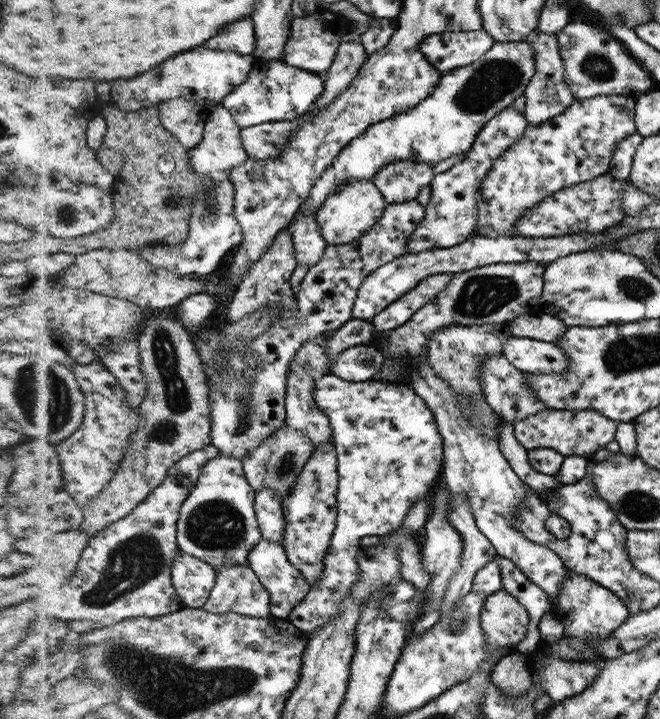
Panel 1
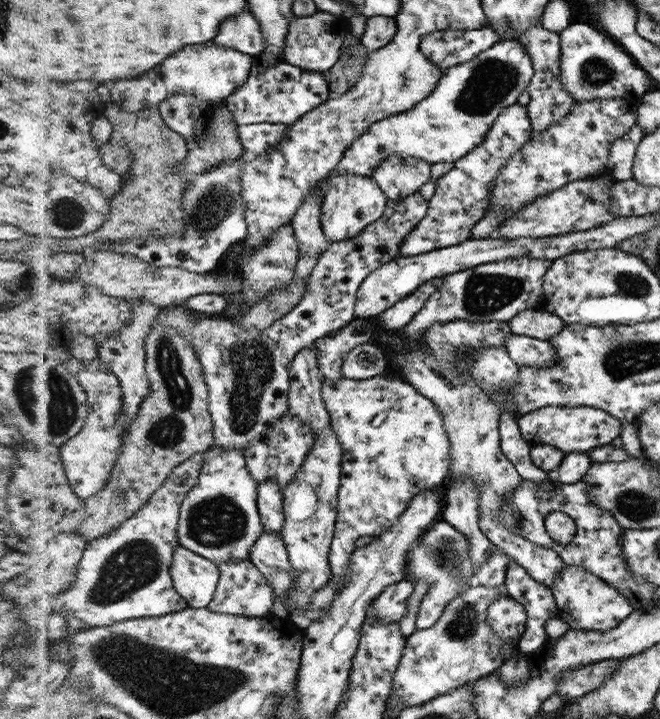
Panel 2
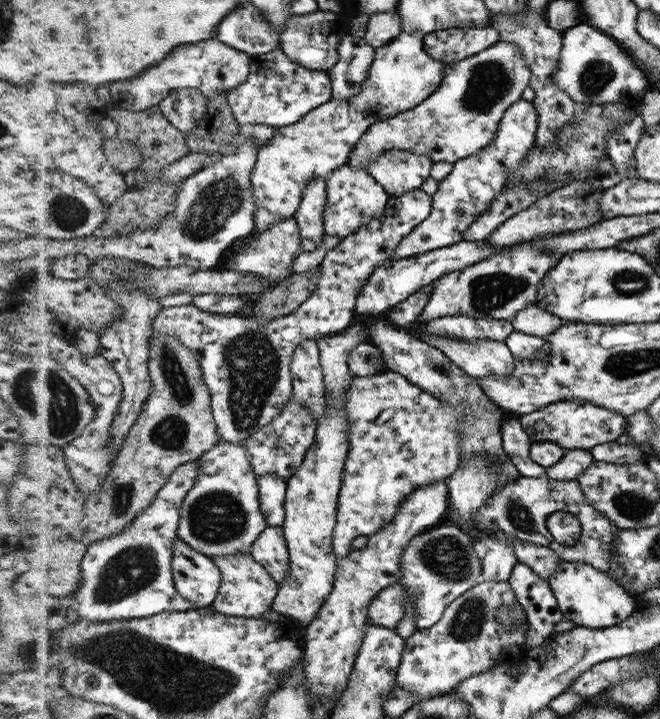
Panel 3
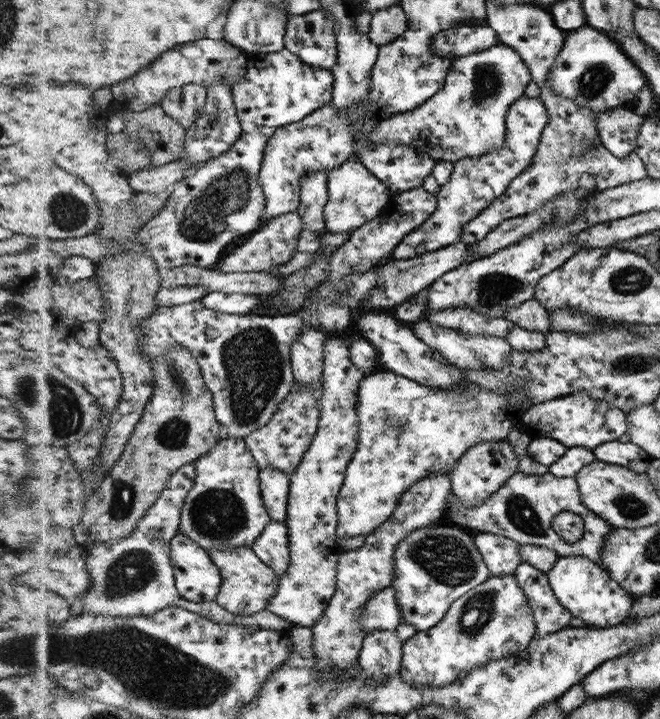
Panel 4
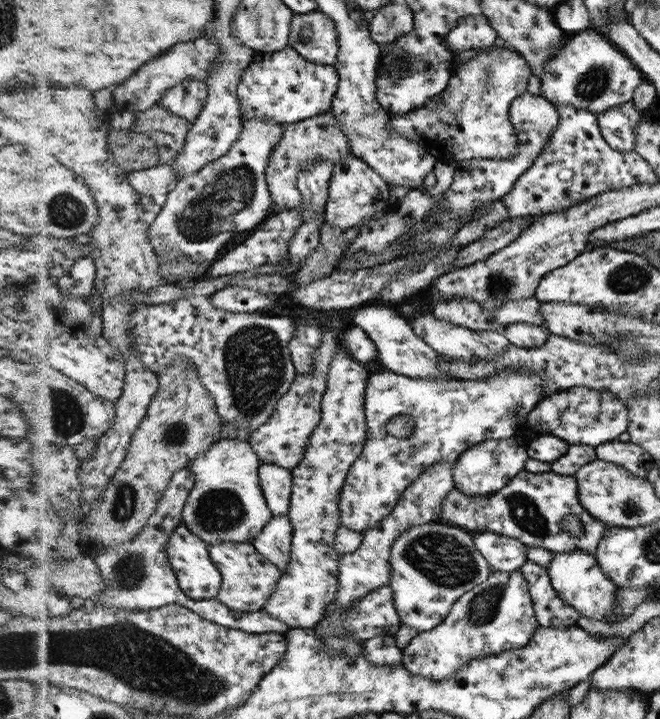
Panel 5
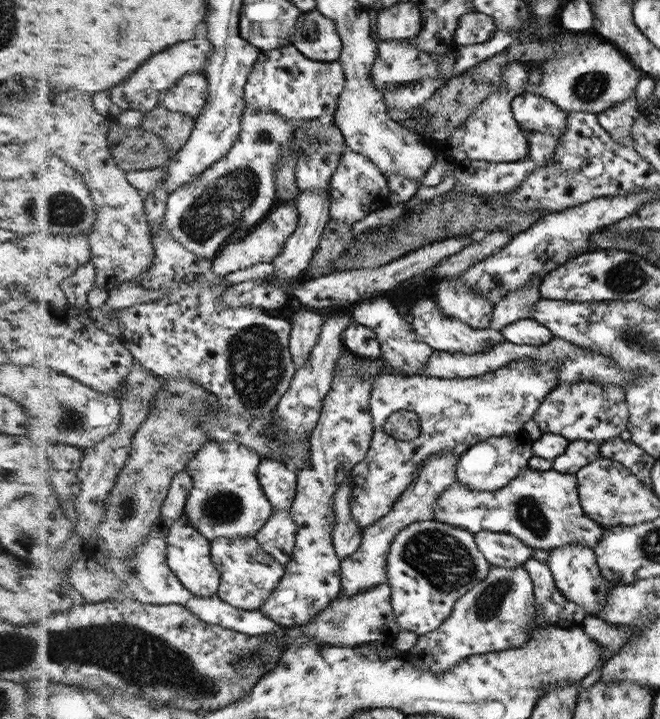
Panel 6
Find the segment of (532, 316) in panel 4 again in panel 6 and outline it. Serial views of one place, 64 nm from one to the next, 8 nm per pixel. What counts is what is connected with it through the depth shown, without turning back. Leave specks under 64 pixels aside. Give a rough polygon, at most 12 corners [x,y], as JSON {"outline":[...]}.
{"outline":[[543,276],[533,278],[493,306],[490,329],[530,319]]}

